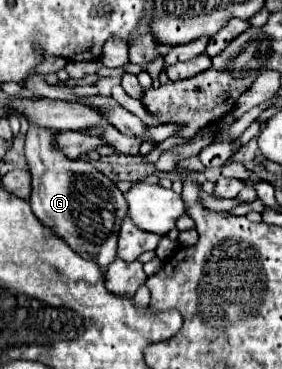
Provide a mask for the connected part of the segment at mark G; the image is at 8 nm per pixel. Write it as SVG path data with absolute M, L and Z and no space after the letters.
M37 125L29 127L25 139L25 155L33 175L33 193L29 205L35 217L59 239L63 239L75 253L95 261L105 273L117 257L117 237L125 211L125 197L103 173L89 161L71 161L53 147L55 135Z

